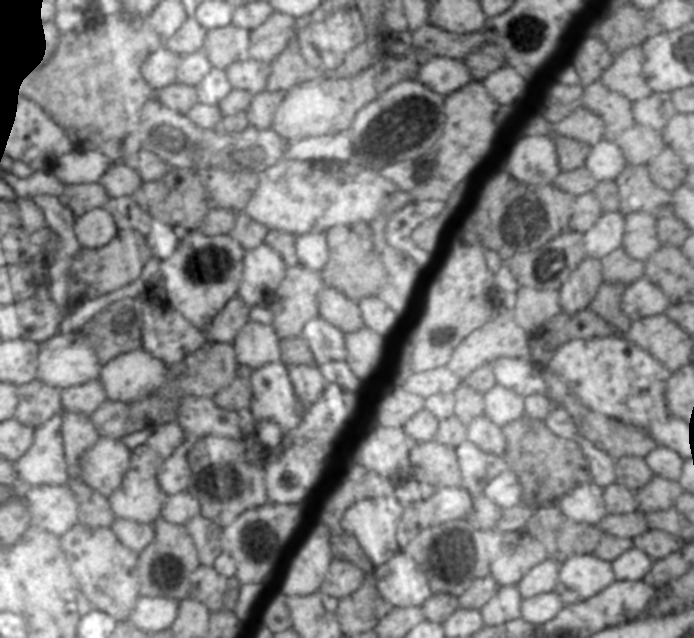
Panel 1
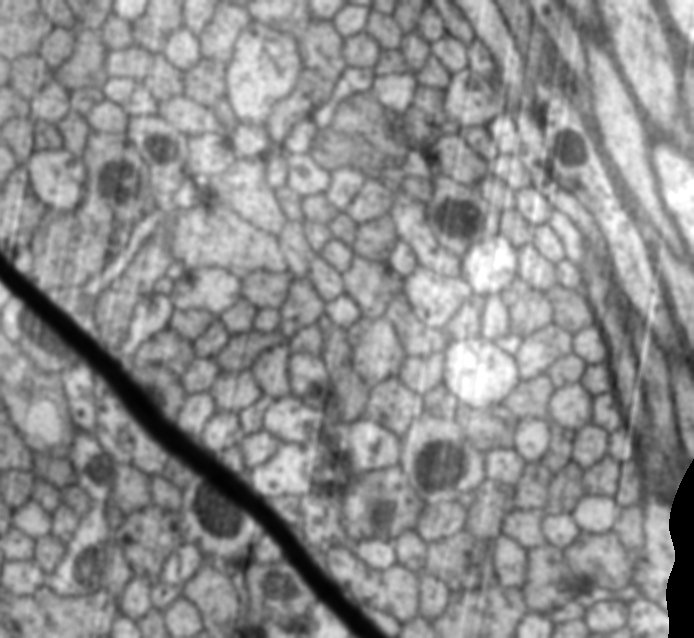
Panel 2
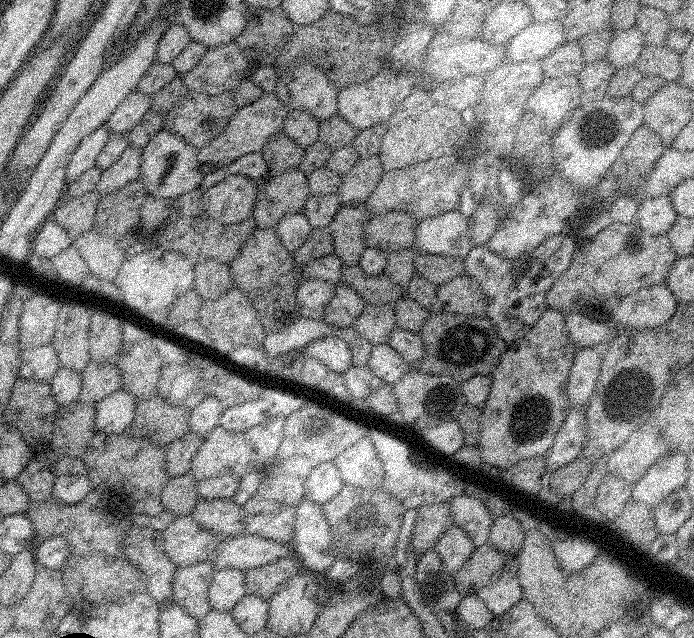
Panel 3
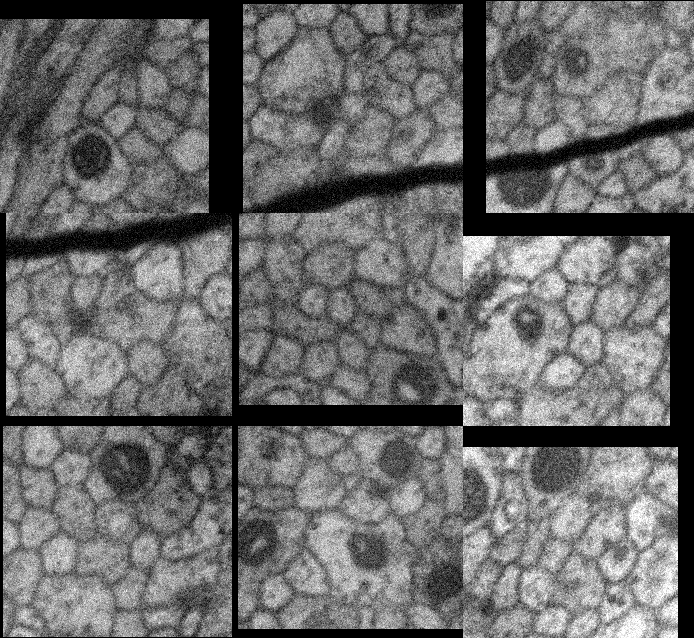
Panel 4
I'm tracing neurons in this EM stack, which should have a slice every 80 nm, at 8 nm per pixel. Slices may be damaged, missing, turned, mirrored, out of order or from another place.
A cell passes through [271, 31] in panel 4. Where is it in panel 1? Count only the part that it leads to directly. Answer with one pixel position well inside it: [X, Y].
[616, 378]

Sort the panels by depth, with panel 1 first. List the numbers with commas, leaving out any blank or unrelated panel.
1, 2, 3, 4

